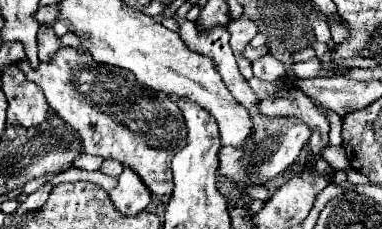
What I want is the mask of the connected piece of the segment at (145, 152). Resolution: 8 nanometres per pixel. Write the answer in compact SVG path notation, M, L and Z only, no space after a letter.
M61 48L49 64L41 62L37 70L31 70L29 62L25 60L19 62L17 66L25 72L27 80L35 82L43 90L49 106L79 134L85 154L101 156L105 160L107 158L119 160L123 166L131 168L143 180L143 184L149 188L151 194L163 196L173 192L171 160L173 154L177 154L187 144L187 126L179 106L167 94L157 94L155 90L141 86L141 82L137 82L137 78L133 78L129 70L117 70L115 66L101 66L93 60L89 52L79 56L73 48Z

